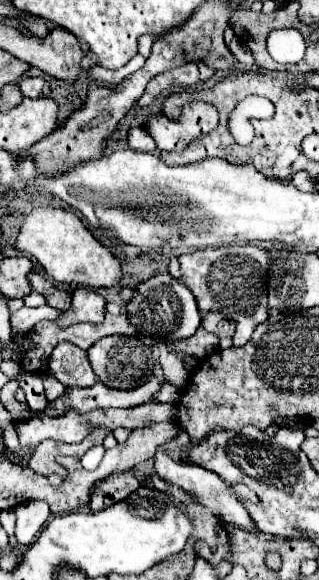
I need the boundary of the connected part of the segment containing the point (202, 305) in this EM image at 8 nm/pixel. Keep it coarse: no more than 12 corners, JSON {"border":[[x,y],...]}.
{"border":[[258,246],[180,256],[200,312],[236,320],[244,346],[268,318],[270,256]]}

